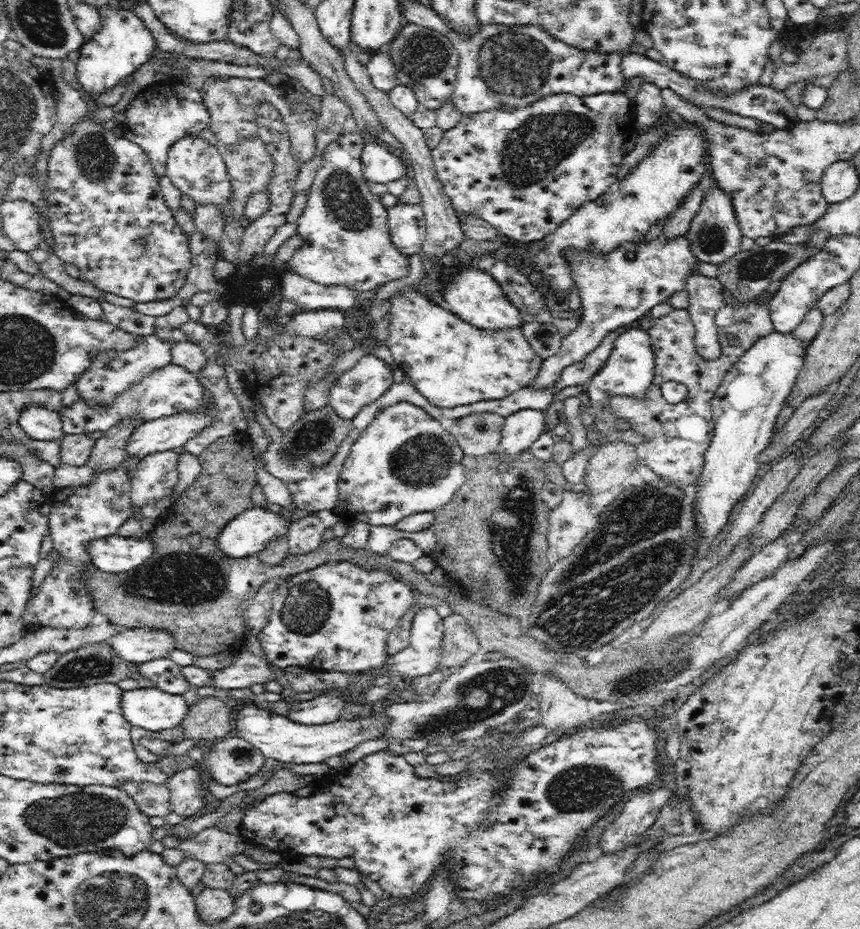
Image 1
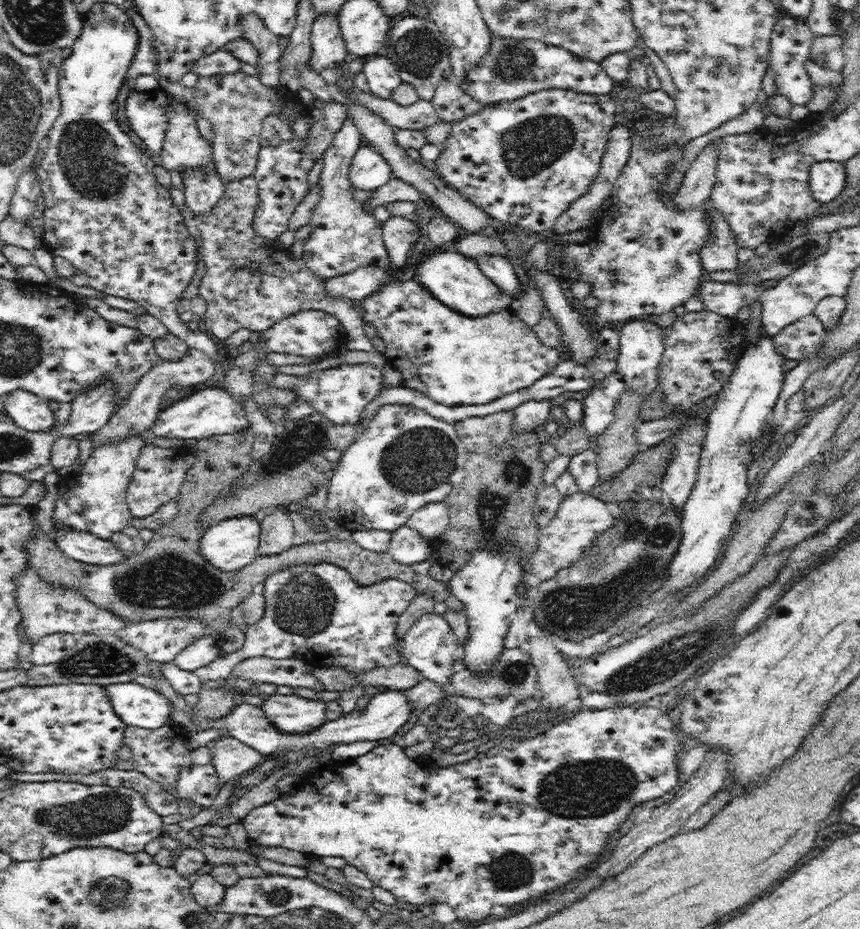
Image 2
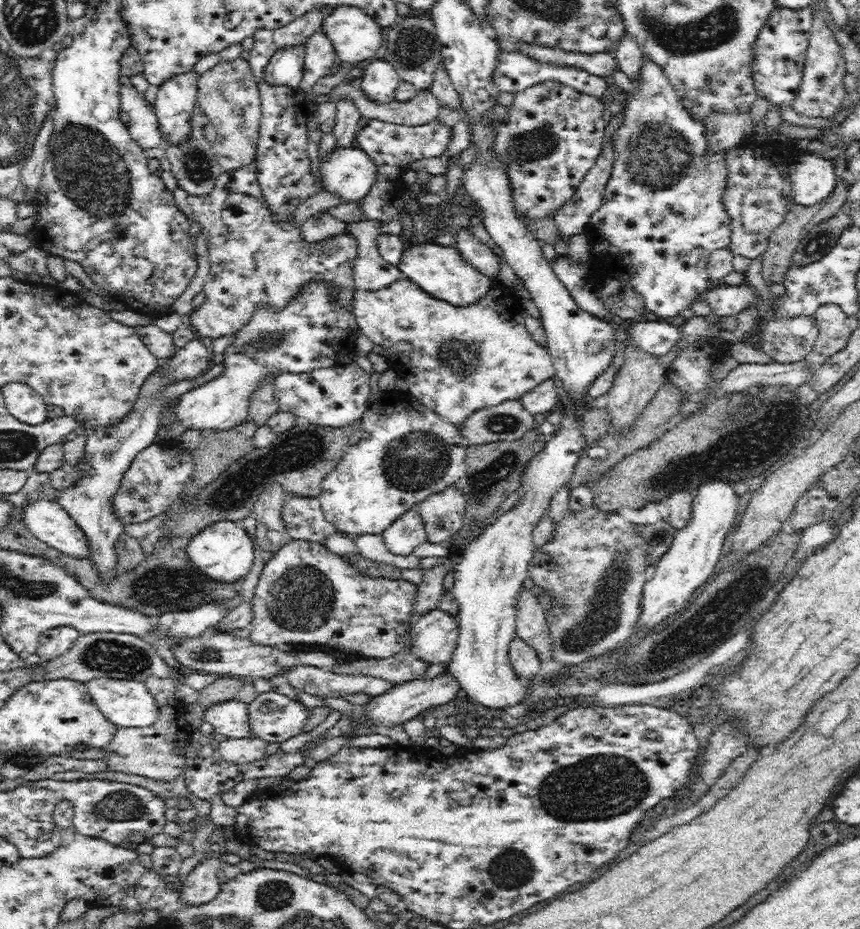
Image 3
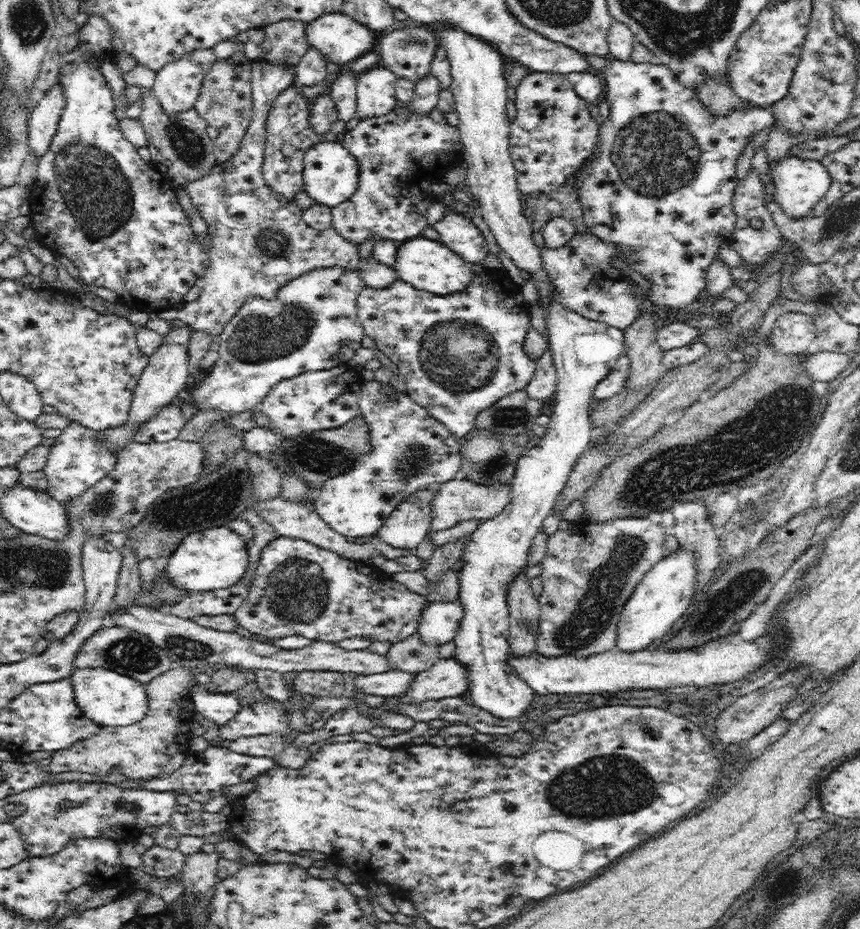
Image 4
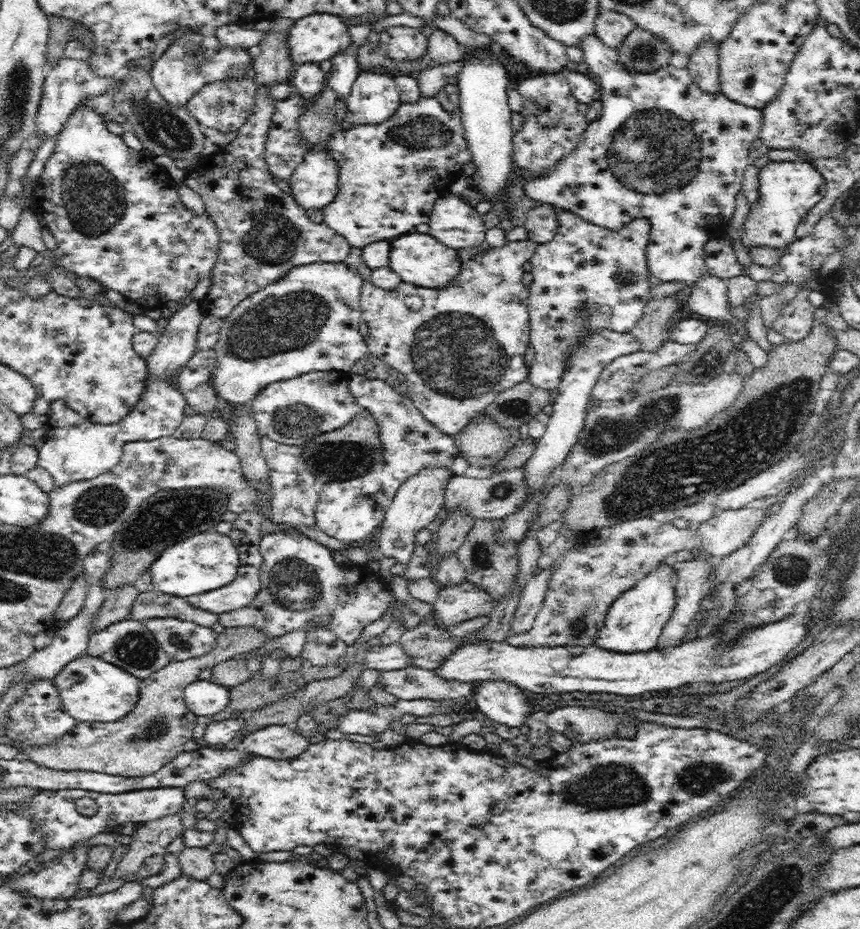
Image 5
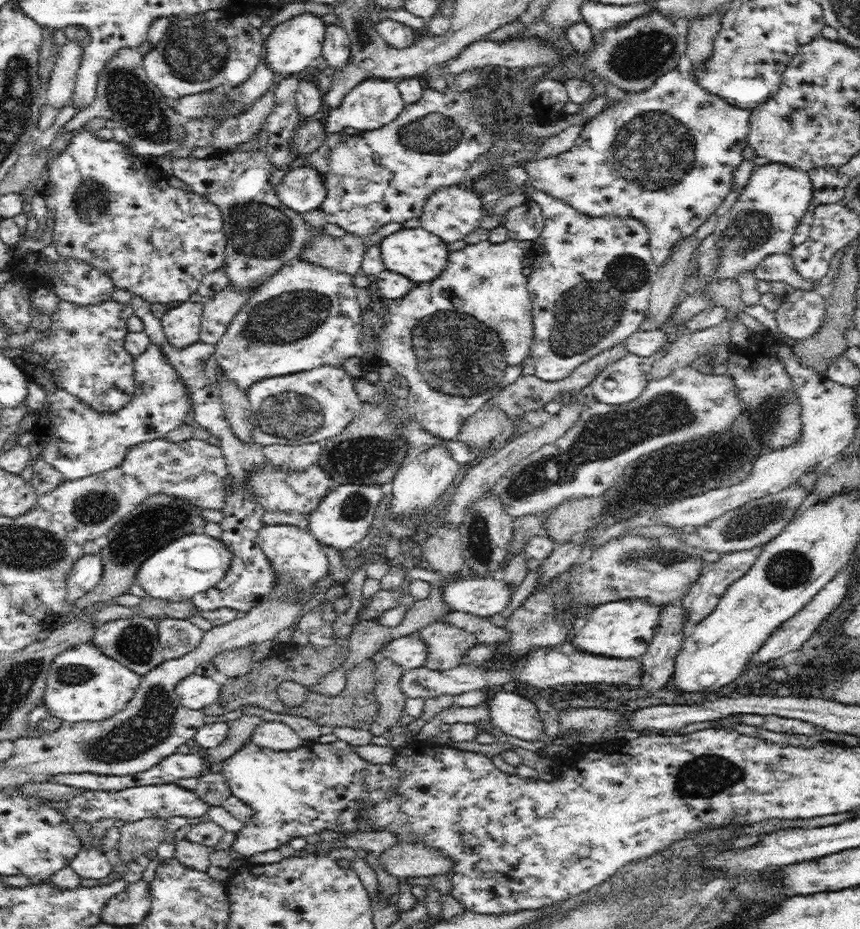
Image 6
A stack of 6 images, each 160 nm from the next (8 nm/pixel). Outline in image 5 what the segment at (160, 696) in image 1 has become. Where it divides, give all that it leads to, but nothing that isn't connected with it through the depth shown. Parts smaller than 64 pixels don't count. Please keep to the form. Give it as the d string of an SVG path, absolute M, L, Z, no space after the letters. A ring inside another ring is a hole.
M82 652L52 678L52 685L58 691L58 699L62 711L70 715L76 722L112 722L126 716L136 700L141 678L112 664L101 656L92 656Z

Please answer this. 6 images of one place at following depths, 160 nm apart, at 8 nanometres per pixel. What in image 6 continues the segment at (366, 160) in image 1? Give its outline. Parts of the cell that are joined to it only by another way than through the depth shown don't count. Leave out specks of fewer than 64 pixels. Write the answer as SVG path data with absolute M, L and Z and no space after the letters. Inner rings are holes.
M299 167L286 171L280 183L274 186L274 192L280 204L303 215L310 210L321 208L326 196L324 188L316 171Z

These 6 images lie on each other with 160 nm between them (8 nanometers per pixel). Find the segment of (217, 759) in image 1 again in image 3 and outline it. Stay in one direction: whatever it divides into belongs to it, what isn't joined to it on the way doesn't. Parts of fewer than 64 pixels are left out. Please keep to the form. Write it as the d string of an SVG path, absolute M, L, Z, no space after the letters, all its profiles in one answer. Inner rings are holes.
M252 736L231 737L219 744L219 751L230 762L252 762L260 760L266 754L269 743Z

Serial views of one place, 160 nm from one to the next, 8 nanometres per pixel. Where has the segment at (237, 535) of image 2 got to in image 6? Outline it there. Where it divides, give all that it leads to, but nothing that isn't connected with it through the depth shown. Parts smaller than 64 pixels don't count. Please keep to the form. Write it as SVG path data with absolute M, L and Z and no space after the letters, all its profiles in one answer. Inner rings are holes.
M202 532L184 534L146 557L136 570L133 582L138 583L150 598L170 602L192 600L194 595L222 580L231 557L231 552L210 535Z

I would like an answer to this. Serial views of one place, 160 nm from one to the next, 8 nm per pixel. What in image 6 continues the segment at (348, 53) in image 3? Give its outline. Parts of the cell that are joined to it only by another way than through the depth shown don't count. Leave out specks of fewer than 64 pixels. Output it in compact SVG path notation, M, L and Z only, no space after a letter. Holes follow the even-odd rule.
M302 13L281 24L272 27L266 38L266 56L264 63L274 74L302 74L305 68L312 66L316 56L321 54L323 44L324 22L312 13Z

